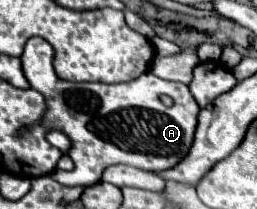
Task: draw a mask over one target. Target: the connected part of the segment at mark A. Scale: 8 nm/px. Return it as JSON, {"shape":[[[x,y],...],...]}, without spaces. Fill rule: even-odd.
{"shape":[[[30,38],[20,60],[30,86],[46,96],[46,128],[62,130],[72,142],[70,158],[74,162],[74,170],[56,170],[54,176],[54,180],[64,186],[96,184],[100,182],[104,168],[112,164],[128,164],[150,172],[174,168],[192,146],[200,108],[204,108],[206,102],[212,102],[214,96],[228,92],[237,84],[232,72],[222,68],[222,62],[200,62],[202,66],[194,68],[190,90],[180,82],[166,82],[150,72],[124,84],[66,82],[56,76],[52,68],[54,50],[42,38]],[[162,94],[174,100],[170,108],[162,104]]]}

